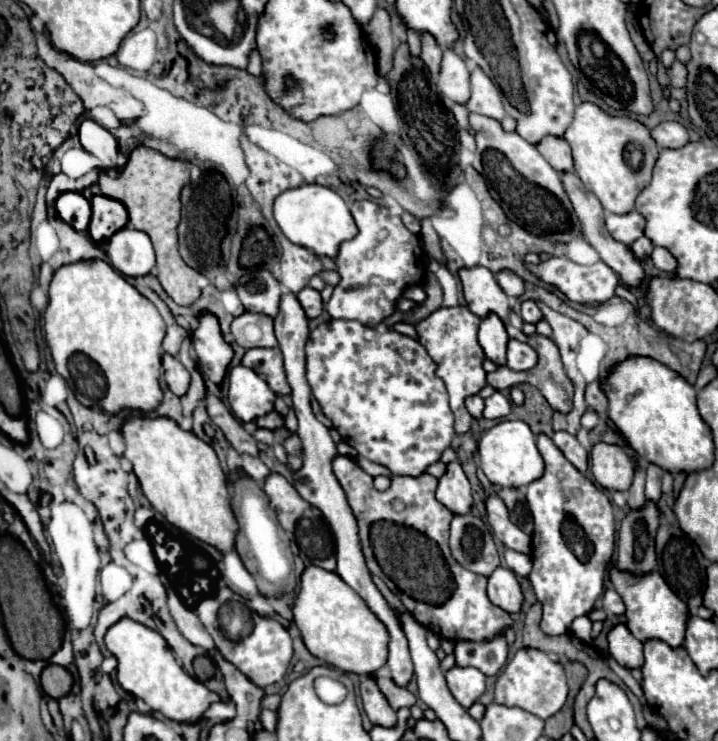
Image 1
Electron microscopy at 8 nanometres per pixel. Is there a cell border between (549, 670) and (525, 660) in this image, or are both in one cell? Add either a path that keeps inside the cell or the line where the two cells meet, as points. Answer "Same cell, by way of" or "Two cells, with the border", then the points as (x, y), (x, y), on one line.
Same cell, by way of (535, 667)

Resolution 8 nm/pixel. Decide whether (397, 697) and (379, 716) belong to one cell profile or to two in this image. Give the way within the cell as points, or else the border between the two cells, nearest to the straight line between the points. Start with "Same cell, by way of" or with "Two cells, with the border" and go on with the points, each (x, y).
Two cells, with the border (373, 677), (376, 686), (380, 689), (380, 692), (384, 694), (386, 700), (388, 700), (388, 704), (390, 704), (390, 706), (395, 711), (397, 711)

